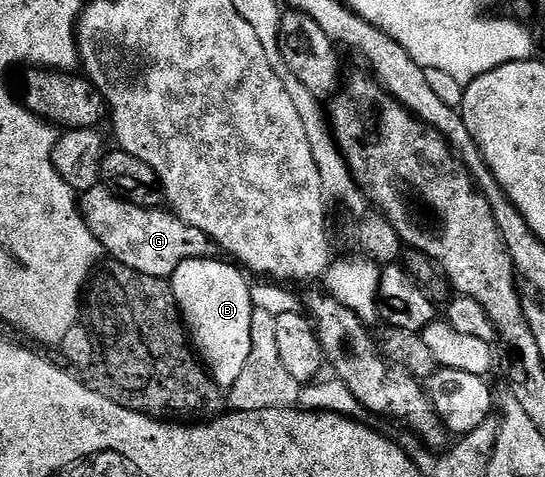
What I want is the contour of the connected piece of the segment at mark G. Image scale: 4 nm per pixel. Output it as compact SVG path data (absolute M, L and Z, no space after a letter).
M103 184L83 191L78 201L86 220L86 228L94 232L101 251L107 257L109 254L112 262L134 268L134 272L146 272L146 276L171 279L178 264L186 260L211 258L217 253L216 243L206 236L206 232L202 232L202 228L186 224L179 216L164 208L151 210L130 204Z

